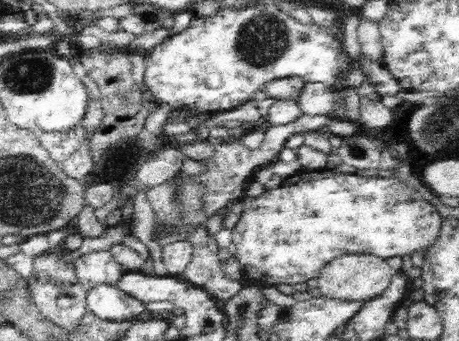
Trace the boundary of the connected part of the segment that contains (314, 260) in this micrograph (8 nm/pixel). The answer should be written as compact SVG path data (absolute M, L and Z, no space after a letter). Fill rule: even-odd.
M328 168L320 170L308 170L300 171L299 173L292 175L291 177L283 180L281 186L276 189L266 190L260 197L256 199L250 198L247 194L244 194L241 198L243 211L236 227L232 229L232 243L228 245L229 256L232 255L240 265L242 265L242 275L252 281L253 286L263 288L264 285L278 286L282 284L297 285L298 283L307 282L308 279L314 279L314 277L320 276L322 269L334 259L341 257L342 255L353 254L371 254L378 258L388 260L390 257L403 256L412 257L414 253L430 248L434 241L439 237L441 231L441 225L443 217L440 216L438 210L427 200L424 200L414 188L404 184L402 180L395 178L394 176L384 177L362 177L356 173L342 173L328 170Z

